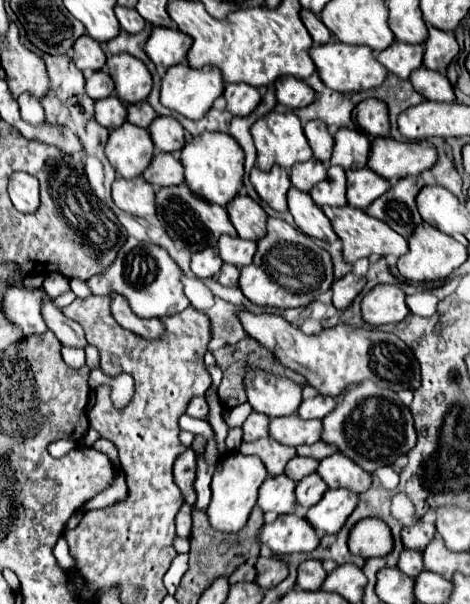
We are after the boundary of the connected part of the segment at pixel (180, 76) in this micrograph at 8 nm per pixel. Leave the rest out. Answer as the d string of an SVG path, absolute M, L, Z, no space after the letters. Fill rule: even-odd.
M179 63L179 65L169 67L161 79L161 103L165 107L169 107L171 111L185 115L187 119L203 117L221 93L223 93L223 79L221 79L221 71L217 67L193 69L187 63Z

